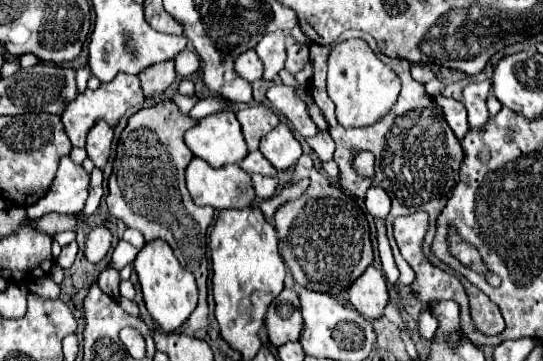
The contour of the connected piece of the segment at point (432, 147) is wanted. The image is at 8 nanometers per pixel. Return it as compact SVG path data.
M312 45L310 47L310 59L314 63L314 77L312 77L312 85L310 85L310 95L330 123L330 135L336 143L334 161L338 163L342 177L360 177L356 173L354 165L352 165L352 161L358 153L370 151L376 157L374 177L362 177L356 185L360 189L366 189L366 185L380 185L390 195L391 209L388 213L388 219L386 219L386 227L388 227L388 239L390 239L394 260L398 269L400 269L398 283L410 285L410 267L402 259L402 255L396 247L396 241L392 237L392 221L400 215L414 213L416 209L412 209L412 207L422 207L429 215L429 229L423 241L424 254L427 255L433 265L454 273L450 267L434 257L431 245L436 231L436 215L444 209L444 203L448 201L448 195L452 195L452 187L456 185L456 175L458 175L460 163L464 159L460 141L456 139L456 135L452 135L452 129L448 127L448 123L444 123L444 117L440 115L440 109L432 103L432 97L424 91L424 85L420 85L418 81L412 79L410 63L404 61L404 59L388 59L386 55L380 55L380 53L376 53L376 55L396 71L396 75L402 83L402 91L398 95L398 101L374 125L344 129L336 121L334 103L328 99L328 93L326 93L328 55L330 55L330 45Z

